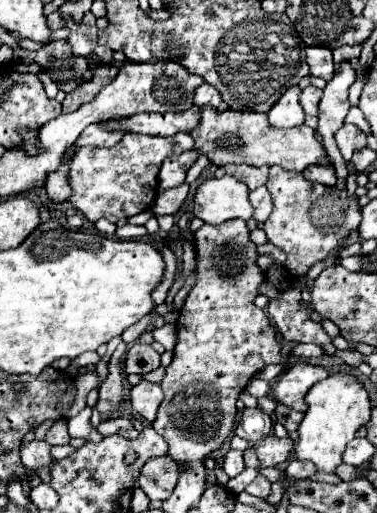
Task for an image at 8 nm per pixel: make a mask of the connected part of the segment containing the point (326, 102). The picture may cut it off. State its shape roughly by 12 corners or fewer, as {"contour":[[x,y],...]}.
{"contour":[[341,63],[323,89],[317,133],[339,181],[349,171],[333,133],[351,107],[347,91],[355,81],[351,63]]}

